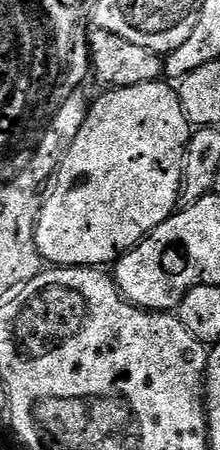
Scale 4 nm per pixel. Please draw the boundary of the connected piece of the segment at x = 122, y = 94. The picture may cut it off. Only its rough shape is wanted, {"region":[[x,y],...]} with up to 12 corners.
{"region":[[165,82],[90,103],[44,197],[46,265],[112,265],[173,215]]}

